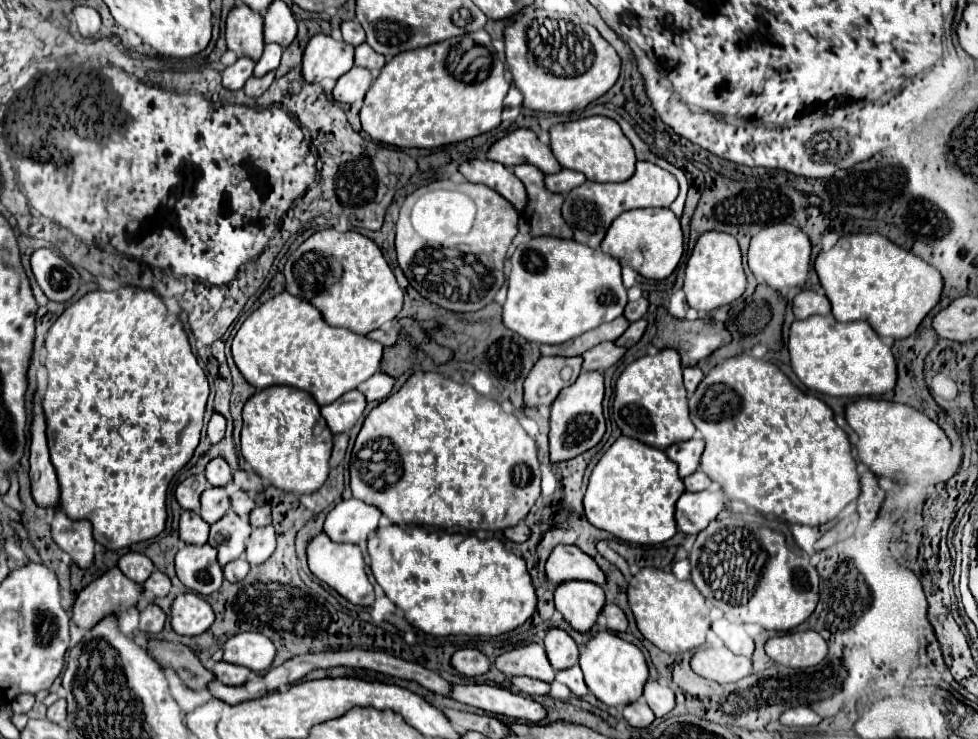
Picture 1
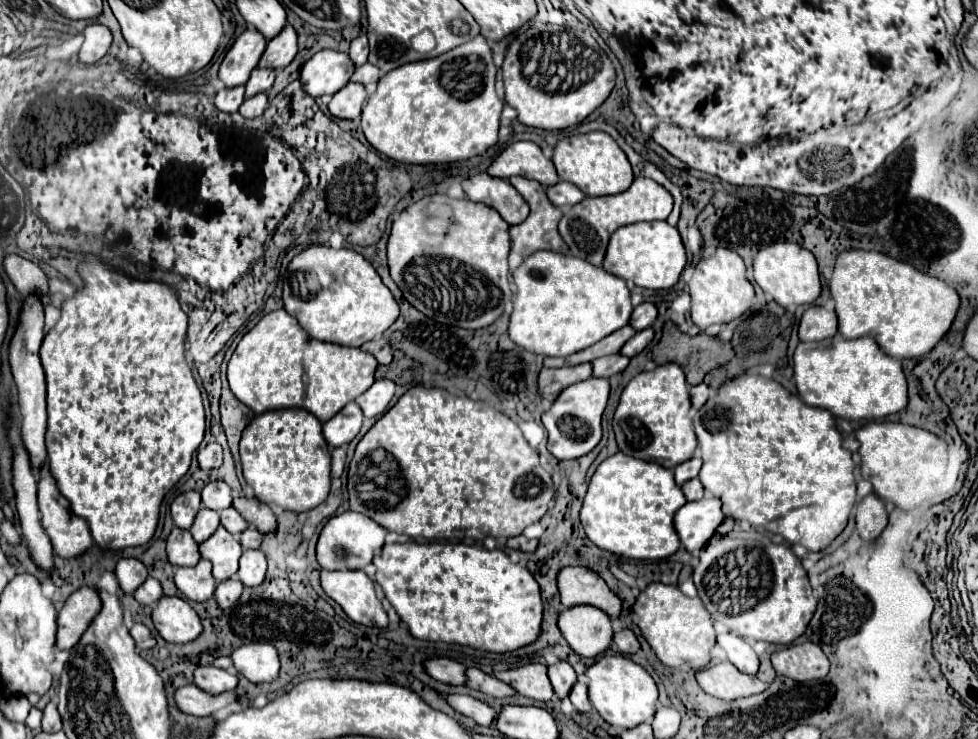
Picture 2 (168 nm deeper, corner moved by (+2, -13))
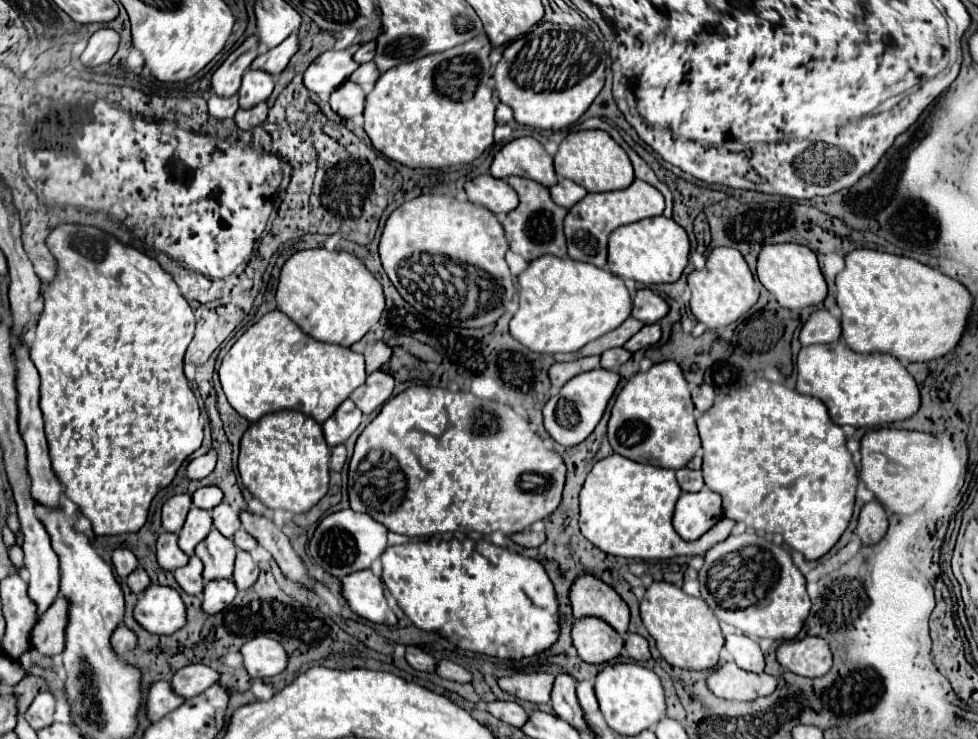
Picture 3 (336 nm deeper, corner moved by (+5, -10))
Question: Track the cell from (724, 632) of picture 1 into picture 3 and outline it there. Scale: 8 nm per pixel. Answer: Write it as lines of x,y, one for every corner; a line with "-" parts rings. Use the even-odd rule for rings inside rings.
726,634
726,644
728,652
732,654
734,662
748,672
762,672
764,670
764,656
756,640
748,636
736,636
736,634

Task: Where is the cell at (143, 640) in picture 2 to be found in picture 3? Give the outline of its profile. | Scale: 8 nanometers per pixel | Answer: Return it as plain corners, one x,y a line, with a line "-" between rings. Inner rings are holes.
124,624
120,628
116,628
116,632
112,634
112,646
120,658
124,658
128,652
132,652
136,648
136,642
138,642
136,634

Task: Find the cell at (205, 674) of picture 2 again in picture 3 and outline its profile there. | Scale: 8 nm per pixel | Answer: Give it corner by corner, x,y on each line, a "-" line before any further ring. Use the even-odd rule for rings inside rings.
190,664
174,674
172,688
176,690
176,694
180,694
184,698
194,698
194,696
202,694
204,690
208,690
210,686
218,684
218,680
220,680
220,674
216,670
212,670
210,666

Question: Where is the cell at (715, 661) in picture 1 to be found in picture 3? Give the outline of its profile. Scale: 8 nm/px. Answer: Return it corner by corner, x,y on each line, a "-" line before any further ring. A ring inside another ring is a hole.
726,662
712,670
706,678
708,688
726,700
754,700
768,696
776,688
776,678
768,674
754,674
738,668
734,662

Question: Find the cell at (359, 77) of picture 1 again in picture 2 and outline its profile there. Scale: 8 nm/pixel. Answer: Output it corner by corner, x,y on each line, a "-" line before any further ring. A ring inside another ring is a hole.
347,83
329,101
329,111
331,111
333,117
357,121
359,115
361,115
365,99
367,99
367,91
361,83

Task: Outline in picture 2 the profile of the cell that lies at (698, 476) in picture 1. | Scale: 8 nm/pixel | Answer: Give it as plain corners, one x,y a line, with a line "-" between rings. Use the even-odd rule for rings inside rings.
745,373
745,375
739,375
731,381
727,381
713,397
709,397
709,401
697,411
697,415
693,417
693,425
695,425
695,433
697,433
697,439
699,439
699,447
701,447
701,453
703,453
703,467
699,471
699,479
689,479
687,483
681,485
687,501
697,501
697,499
703,499
705,495
705,489
711,491
715,497
719,497
723,501
723,513
725,517
729,517
735,521
735,527
733,531
727,535
729,537
735,537
735,539
745,539
749,545
753,546
753,543
759,543
762,537
765,536
765,531
771,531
771,533
779,533
785,537
787,543
795,545
795,543
801,543
803,547
807,547
809,551
817,553
817,551
823,551
847,525
847,519
849,519
849,513
853,509
853,503
855,503
855,477
853,477
853,469
855,469
855,463
851,459
851,451
847,451
843,447
843,437
835,425
835,419
831,413
827,413
825,409
819,409
819,407
811,407
807,403
803,403
797,395
791,395
785,387
781,387
777,381
773,379
767,379
767,377
761,377
761,375
753,375
753,373
-
771,493
773,493
773,499
775,499
775,517
771,521

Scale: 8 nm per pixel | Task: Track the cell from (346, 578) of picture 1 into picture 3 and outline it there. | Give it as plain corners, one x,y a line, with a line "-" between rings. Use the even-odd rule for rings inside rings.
358,570
340,578
340,590
350,610
374,624
396,624
394,612
382,594
382,582
370,570

